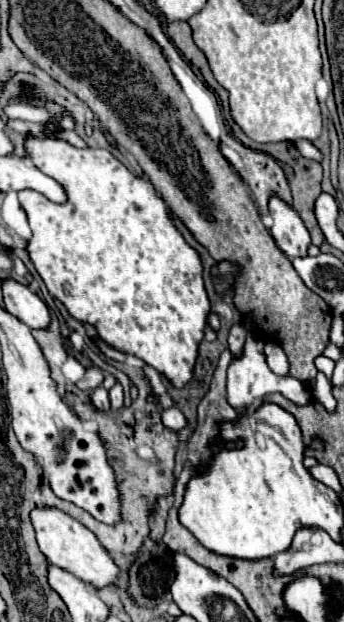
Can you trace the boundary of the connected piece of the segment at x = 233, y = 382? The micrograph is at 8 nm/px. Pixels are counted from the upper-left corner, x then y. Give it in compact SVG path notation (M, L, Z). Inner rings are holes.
M247 334L241 356L231 360L231 364L227 369L226 388L228 402L238 413L248 409L249 406L253 406L253 402L257 402L259 398L263 398L265 394L271 394L271 392L281 392L285 398L289 398L295 404L311 402L311 394L305 390L305 386L297 378L277 376L277 374L271 372L271 368L265 362L263 340L257 338L255 334ZM243 390L245 390L245 396L243 396Z

